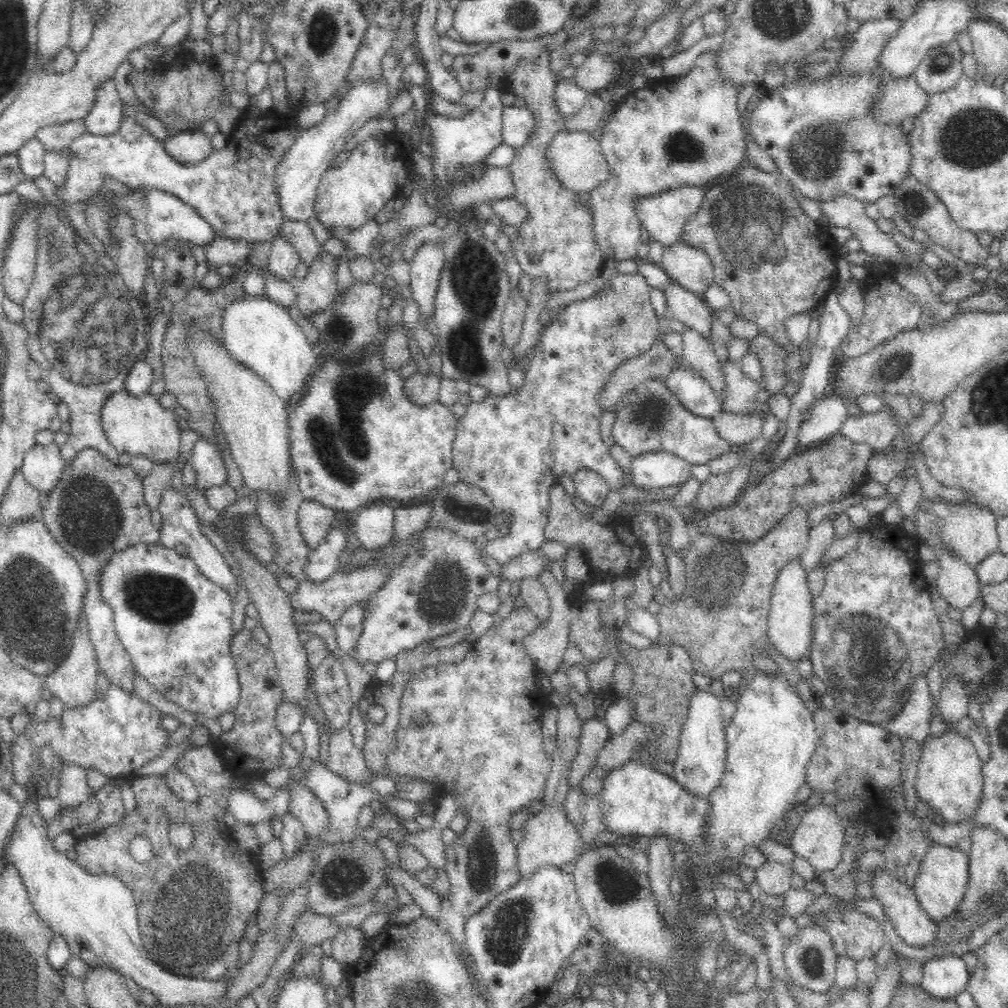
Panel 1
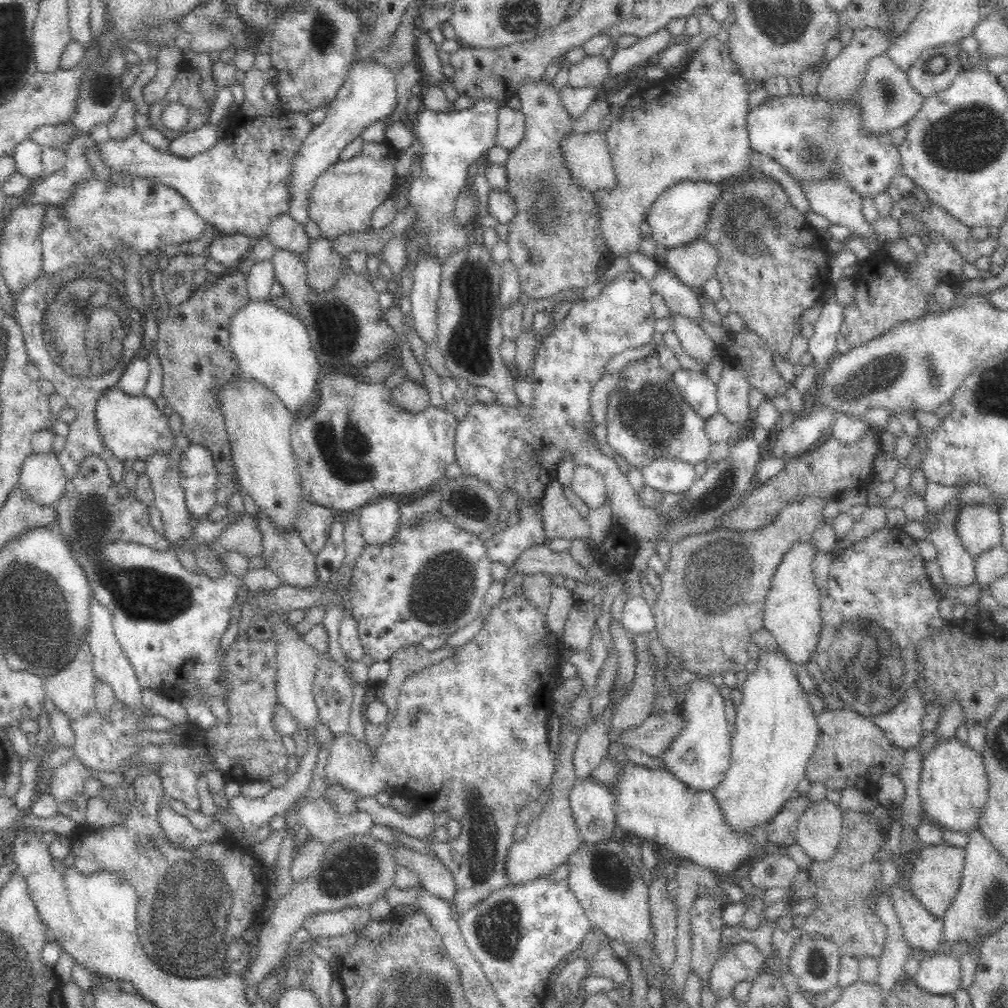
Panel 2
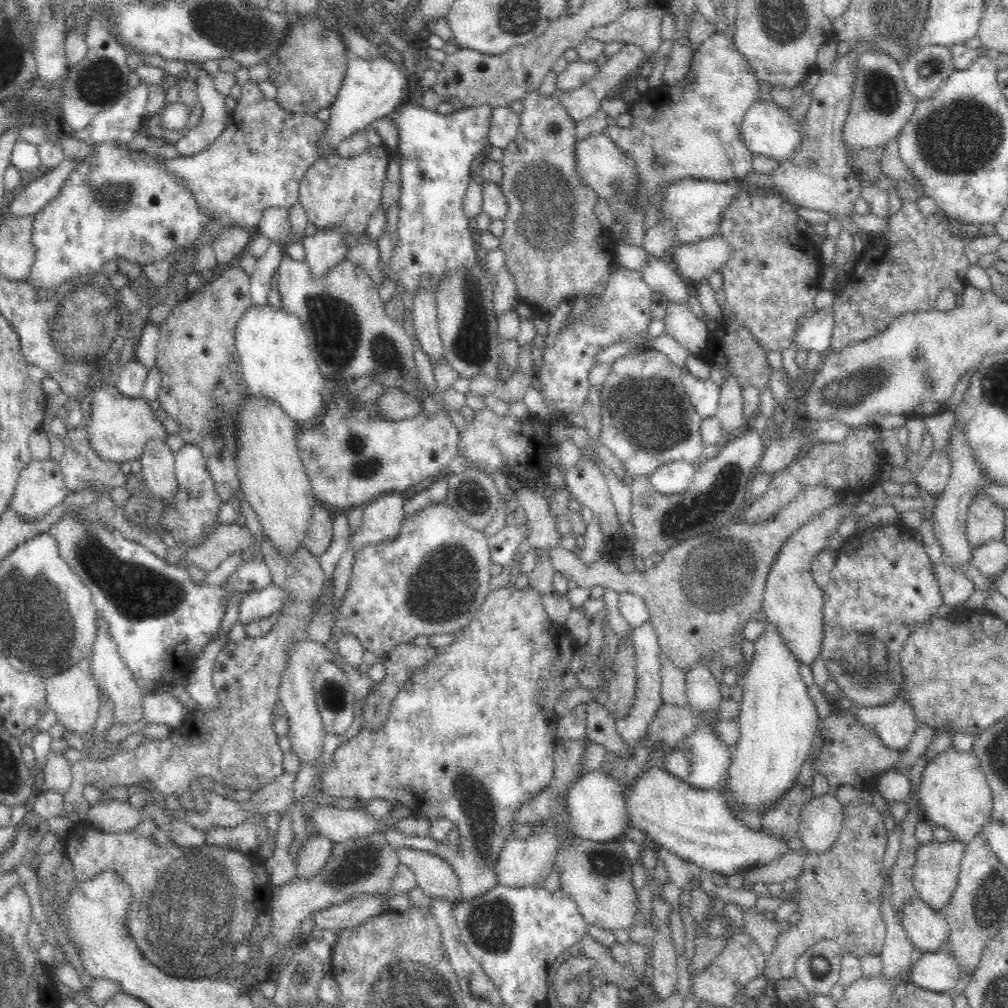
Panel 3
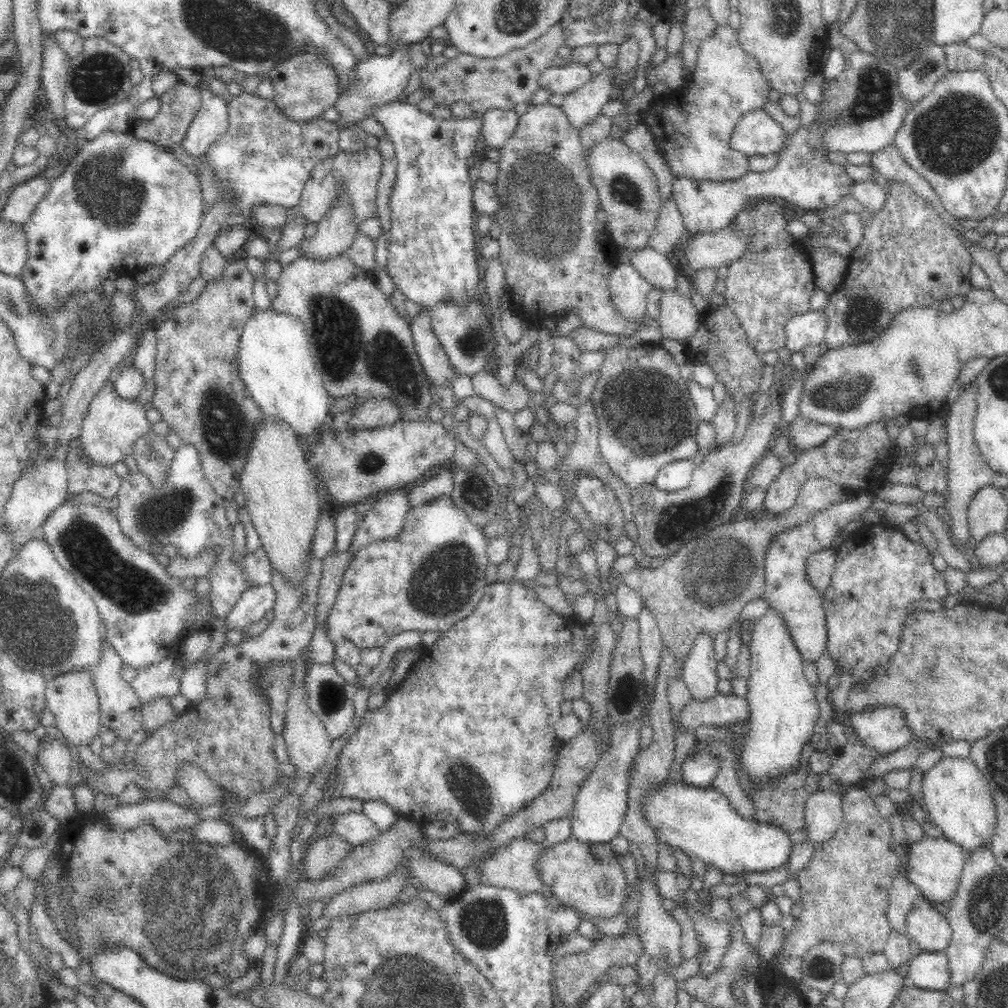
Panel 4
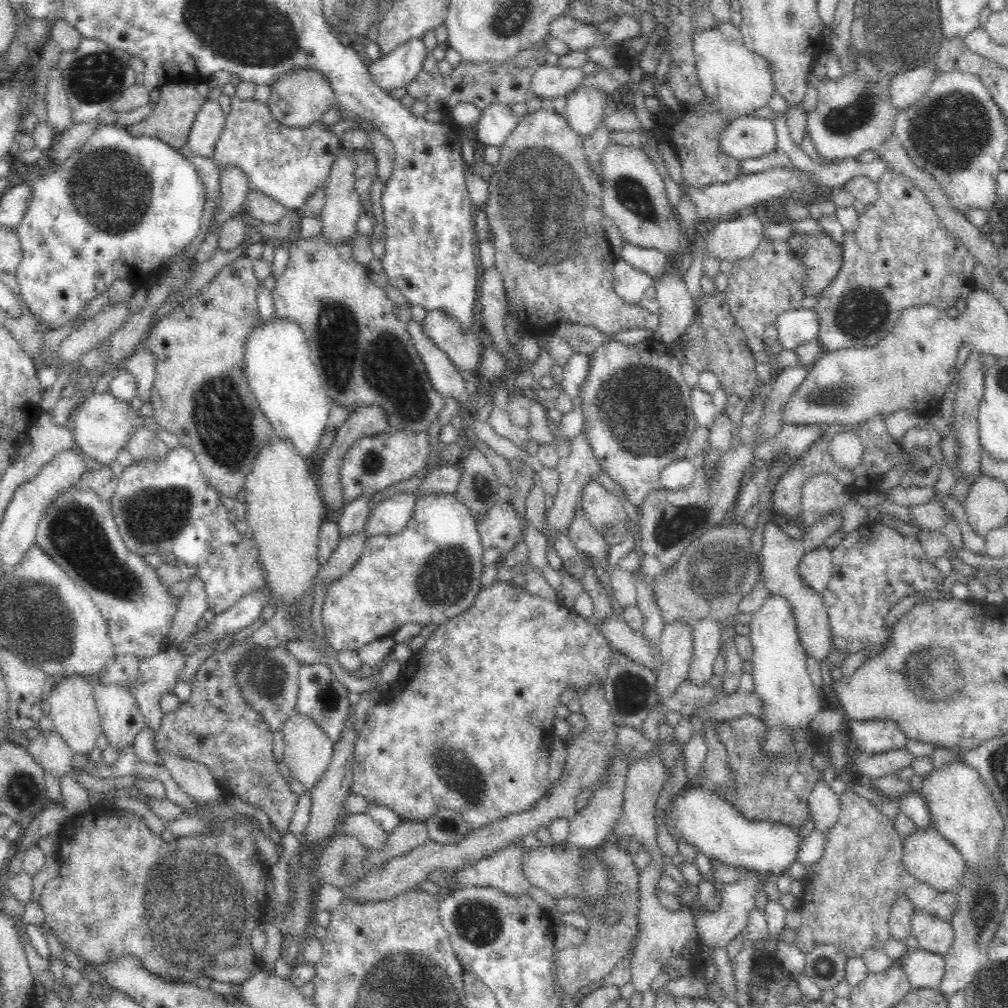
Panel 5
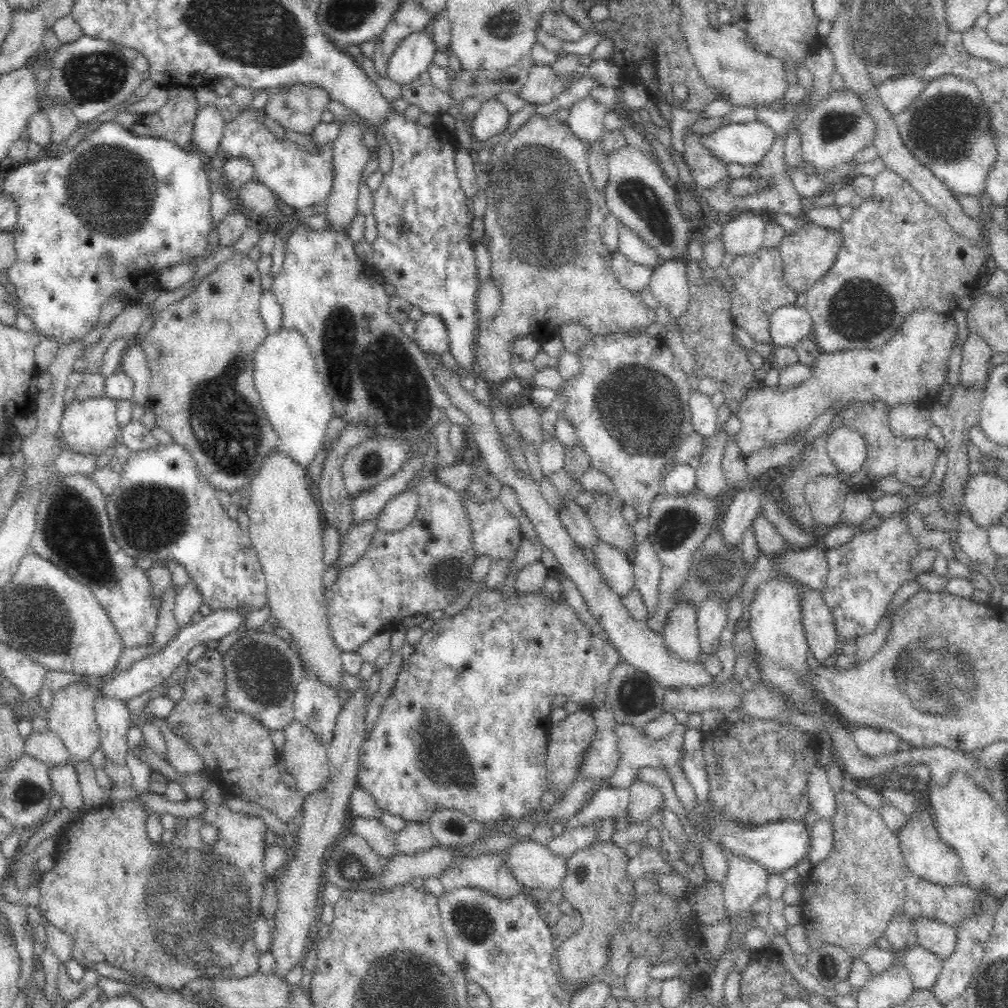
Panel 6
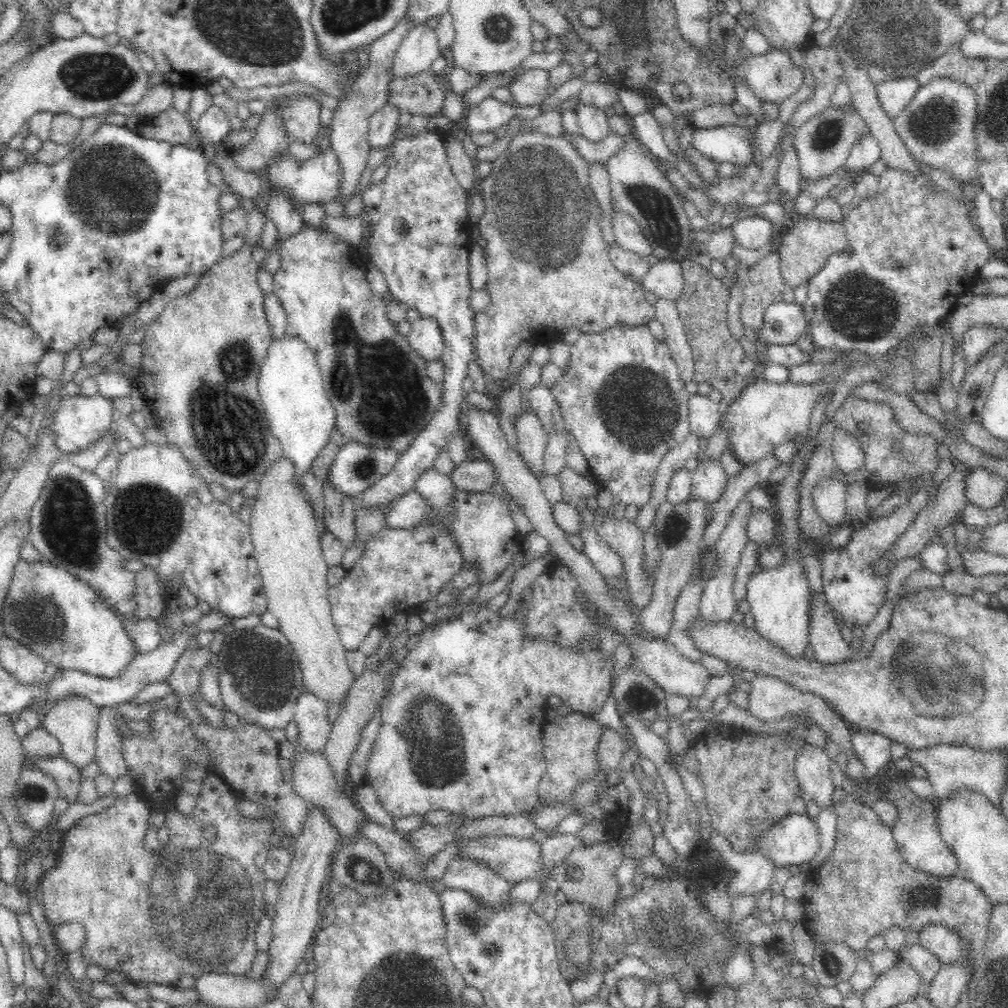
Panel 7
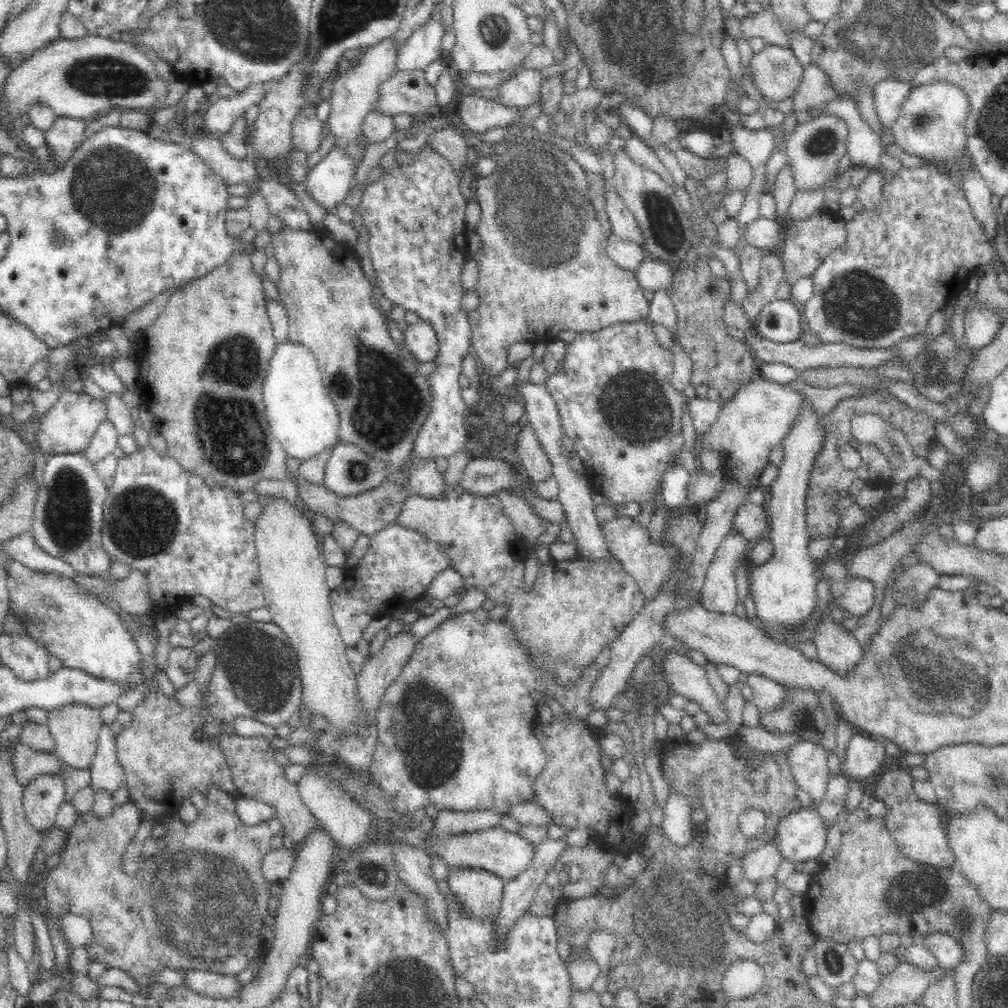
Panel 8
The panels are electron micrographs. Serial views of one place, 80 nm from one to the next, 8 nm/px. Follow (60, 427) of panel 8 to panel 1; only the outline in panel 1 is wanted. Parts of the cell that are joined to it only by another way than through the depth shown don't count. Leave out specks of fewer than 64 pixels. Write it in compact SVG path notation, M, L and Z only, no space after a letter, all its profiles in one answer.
M124 390L114 393L104 403L101 412L101 425L105 435L119 452L128 452L131 456L140 454L148 457L156 464L173 464L174 471L180 471L177 465L180 462L180 439L182 429L178 427L180 412L162 407L158 395L148 393L139 397L128 395Z

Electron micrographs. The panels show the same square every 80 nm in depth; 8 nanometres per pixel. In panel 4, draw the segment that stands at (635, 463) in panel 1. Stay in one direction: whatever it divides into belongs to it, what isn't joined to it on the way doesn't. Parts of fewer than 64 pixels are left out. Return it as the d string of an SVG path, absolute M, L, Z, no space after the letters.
M677 460L664 464L658 470L652 486L666 493L685 490L690 486L694 469L695 464L689 460Z

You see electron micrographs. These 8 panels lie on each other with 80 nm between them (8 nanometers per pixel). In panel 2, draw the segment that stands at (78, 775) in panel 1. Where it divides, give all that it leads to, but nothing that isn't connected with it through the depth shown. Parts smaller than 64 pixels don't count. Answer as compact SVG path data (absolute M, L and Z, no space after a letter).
M71 758L65 765L52 771L49 786L50 794L60 803L73 801L77 796L85 796L85 782L91 777L90 769Z

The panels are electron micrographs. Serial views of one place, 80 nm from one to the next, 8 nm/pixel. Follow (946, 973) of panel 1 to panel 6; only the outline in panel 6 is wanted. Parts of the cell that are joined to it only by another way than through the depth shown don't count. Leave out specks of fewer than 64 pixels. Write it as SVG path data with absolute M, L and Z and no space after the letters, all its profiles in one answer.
M916 944L906 948L902 965L910 974L914 990L931 989L942 974L943 959Z

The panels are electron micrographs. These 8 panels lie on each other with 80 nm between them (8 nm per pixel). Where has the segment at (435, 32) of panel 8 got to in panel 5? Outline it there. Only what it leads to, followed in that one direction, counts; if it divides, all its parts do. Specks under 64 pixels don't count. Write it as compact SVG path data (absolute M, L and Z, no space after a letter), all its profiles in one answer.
M412 39L371 60L366 65L368 77L380 91L390 95L392 90L407 87L422 70L424 56L428 54L422 39Z

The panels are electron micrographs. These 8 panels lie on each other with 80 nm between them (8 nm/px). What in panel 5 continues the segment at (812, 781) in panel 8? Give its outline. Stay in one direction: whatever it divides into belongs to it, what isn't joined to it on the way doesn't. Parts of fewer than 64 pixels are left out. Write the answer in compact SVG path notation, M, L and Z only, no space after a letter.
M823 780L818 781L808 798L808 815L814 830L826 836L839 818L840 799Z

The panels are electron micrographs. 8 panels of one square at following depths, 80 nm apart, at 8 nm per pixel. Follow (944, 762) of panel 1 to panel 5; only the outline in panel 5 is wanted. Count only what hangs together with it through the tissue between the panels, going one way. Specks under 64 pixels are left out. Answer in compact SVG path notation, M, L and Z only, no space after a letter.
M958 759L950 762L946 767L933 769L924 777L921 795L926 801L933 829L958 848L967 867L984 866L984 862L997 864L998 843L1001 842L1005 825L989 788L974 768Z

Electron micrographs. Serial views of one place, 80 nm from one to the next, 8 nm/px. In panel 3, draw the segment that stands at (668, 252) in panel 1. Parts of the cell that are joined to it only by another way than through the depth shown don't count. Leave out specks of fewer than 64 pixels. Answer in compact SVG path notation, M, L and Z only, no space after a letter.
M714 236L693 244L674 247L667 260L689 286L702 284L711 274L718 273L722 264L729 260L729 243Z

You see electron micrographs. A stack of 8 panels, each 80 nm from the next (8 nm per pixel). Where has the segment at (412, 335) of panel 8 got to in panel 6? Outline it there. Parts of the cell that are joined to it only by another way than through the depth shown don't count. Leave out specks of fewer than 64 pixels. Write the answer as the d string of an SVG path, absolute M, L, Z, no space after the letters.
M423 314L416 323L415 337L422 351L432 351L440 356L443 352L450 352L448 327L437 314Z

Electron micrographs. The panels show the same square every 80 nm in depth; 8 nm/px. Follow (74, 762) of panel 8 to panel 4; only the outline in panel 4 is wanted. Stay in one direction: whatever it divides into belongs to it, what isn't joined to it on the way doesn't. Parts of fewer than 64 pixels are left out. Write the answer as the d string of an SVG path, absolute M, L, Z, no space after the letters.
M80 668L55 676L45 689L46 708L52 712L55 723L72 747L79 743L89 744L100 734L100 704L94 680L88 668Z

